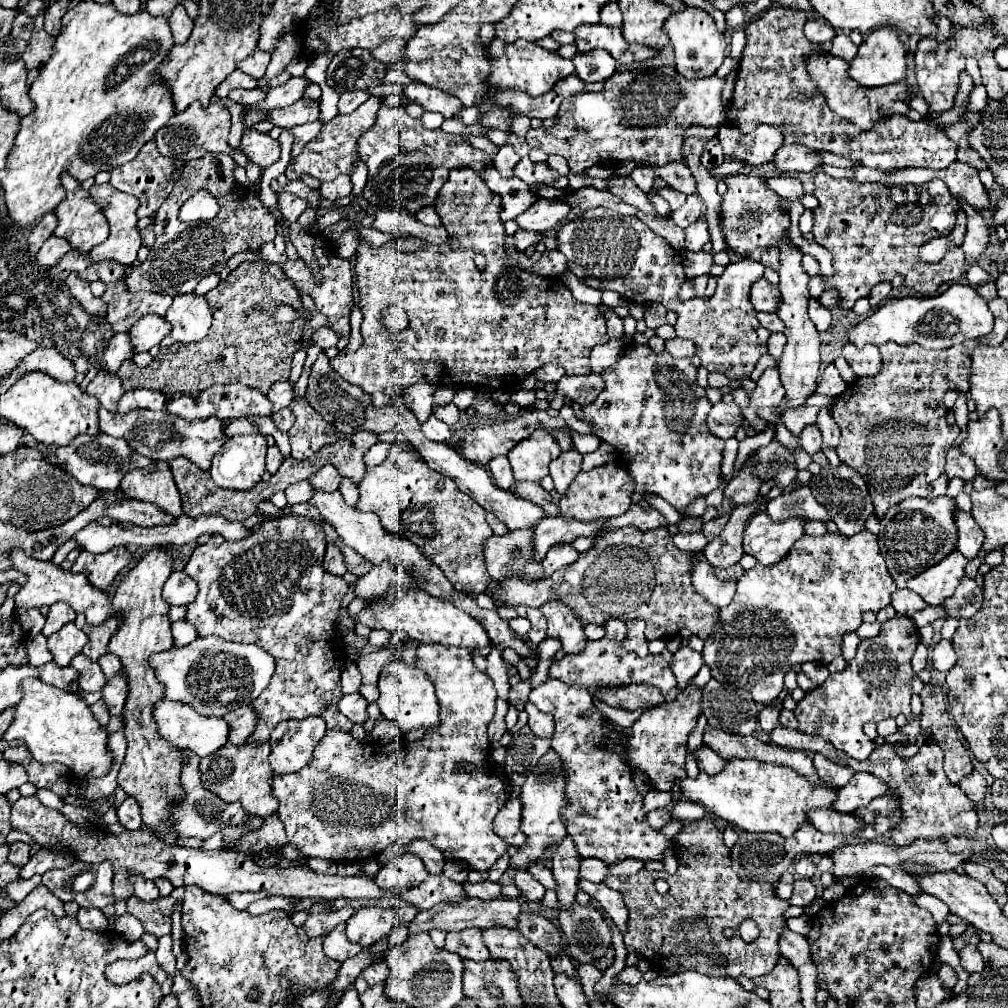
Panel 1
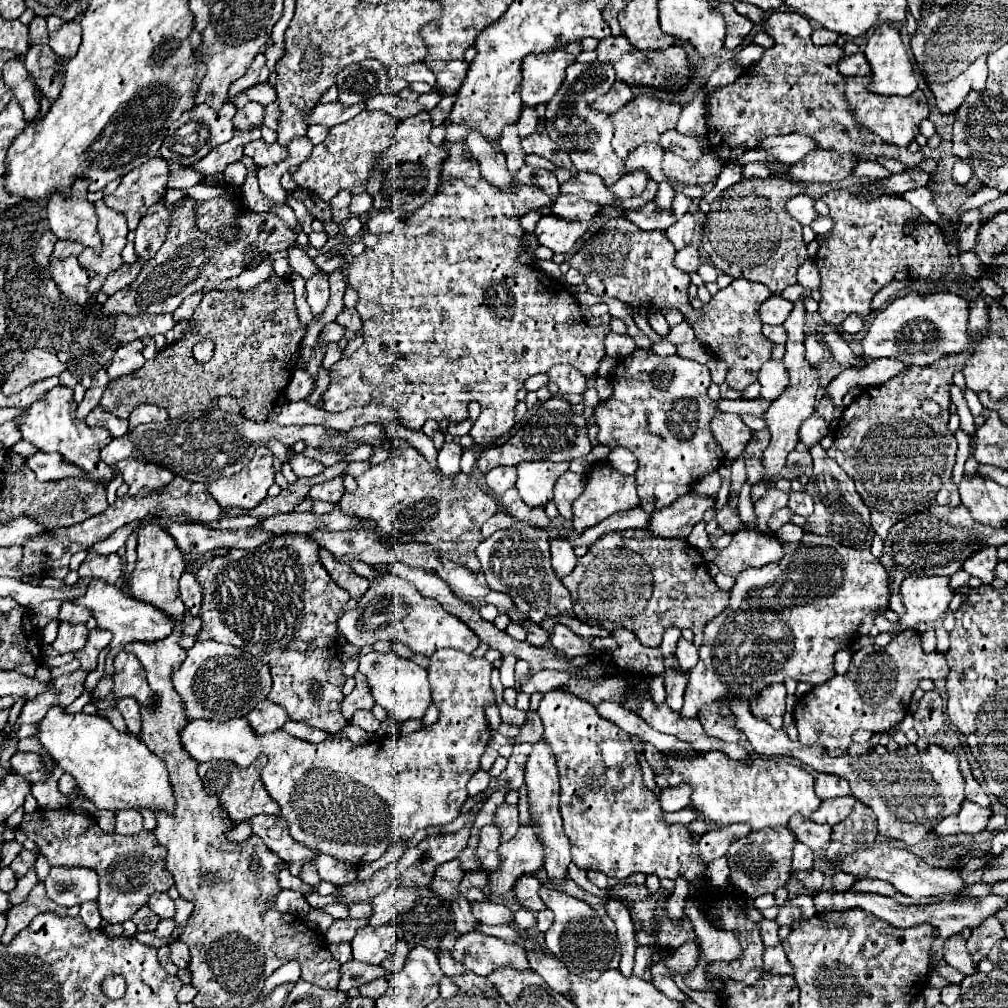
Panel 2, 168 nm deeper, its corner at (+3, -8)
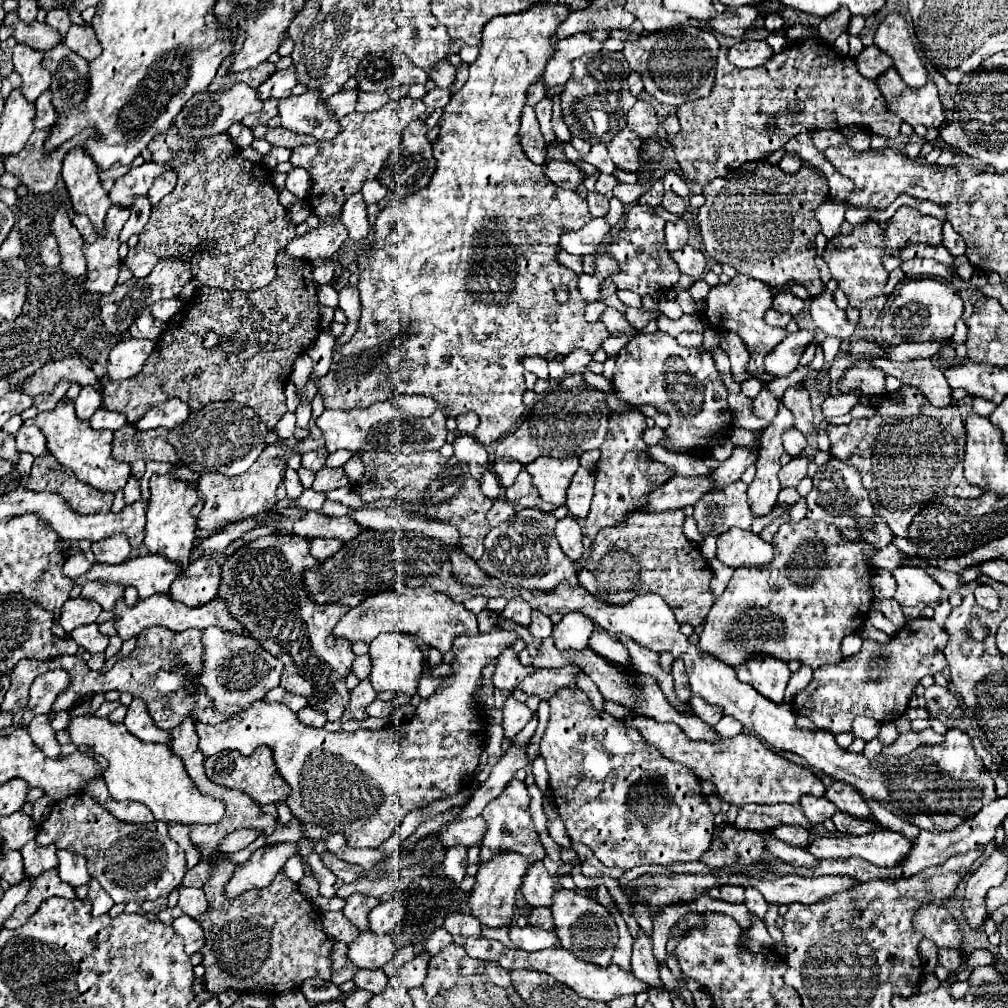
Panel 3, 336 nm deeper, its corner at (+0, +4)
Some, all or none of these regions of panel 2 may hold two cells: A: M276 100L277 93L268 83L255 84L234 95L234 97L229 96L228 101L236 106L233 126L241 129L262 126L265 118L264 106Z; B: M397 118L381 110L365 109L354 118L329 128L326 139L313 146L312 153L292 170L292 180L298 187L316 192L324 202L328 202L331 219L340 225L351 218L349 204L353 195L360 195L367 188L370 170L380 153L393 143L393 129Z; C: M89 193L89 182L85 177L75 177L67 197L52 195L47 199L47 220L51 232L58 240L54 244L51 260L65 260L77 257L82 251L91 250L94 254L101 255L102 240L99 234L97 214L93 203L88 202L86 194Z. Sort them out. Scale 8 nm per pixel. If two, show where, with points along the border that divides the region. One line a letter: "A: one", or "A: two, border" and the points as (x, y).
A: two, border (264, 105), (256, 101), (250, 101), (236, 109)
B: two, border (353, 194), (348, 189), (340, 189), (331, 198), (329, 203)
C: two, border (58, 240), (69, 239), (79, 241), (87, 248)

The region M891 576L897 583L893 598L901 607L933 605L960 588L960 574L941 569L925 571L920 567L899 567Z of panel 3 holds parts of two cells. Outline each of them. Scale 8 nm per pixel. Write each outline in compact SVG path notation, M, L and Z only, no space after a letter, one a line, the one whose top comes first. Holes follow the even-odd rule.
M899 567L891 574L897 583L895 590L896 603L901 607L925 606L945 598L941 588L926 571L920 567Z
M941 569L927 570L926 573L931 576L941 588L944 588L946 595L956 590L956 588L960 588L960 574L954 574L953 572L947 572Z

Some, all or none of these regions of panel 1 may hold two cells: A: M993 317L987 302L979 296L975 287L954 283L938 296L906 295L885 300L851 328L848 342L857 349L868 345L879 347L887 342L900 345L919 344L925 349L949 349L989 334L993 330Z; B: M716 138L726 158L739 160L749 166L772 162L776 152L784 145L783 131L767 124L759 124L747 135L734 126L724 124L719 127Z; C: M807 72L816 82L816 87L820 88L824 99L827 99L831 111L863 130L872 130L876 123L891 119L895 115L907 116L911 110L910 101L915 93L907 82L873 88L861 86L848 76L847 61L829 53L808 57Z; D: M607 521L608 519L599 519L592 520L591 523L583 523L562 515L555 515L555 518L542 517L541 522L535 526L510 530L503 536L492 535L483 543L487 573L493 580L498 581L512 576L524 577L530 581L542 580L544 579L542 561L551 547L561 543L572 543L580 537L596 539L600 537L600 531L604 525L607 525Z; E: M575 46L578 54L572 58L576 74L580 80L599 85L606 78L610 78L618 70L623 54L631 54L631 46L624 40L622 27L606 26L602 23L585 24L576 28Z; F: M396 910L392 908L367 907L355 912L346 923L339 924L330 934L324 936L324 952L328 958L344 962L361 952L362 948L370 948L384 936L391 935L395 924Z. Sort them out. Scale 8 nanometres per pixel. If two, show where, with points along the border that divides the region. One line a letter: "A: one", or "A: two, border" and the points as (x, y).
A: one
B: one
C: one
D: two, border (535, 526), (531, 554), (534, 559), (541, 561)
E: two, border (578, 53), (602, 48), (606, 49), (619, 62)
F: two, border (346, 923), (346, 936), (362, 947)

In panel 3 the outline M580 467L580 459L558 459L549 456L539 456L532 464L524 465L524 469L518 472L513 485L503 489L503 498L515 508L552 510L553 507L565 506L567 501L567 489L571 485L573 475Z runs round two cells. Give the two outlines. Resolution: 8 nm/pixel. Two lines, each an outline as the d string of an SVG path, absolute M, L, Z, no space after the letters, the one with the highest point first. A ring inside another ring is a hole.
M539 456L532 464L524 465L543 502L553 507L566 505L567 489L579 467L580 459L558 459L549 456Z
M521 469L513 485L503 489L503 498L515 508L535 508L544 509L544 511L553 509L552 505L545 504L542 496L539 496L538 489L535 488L534 481L527 469Z

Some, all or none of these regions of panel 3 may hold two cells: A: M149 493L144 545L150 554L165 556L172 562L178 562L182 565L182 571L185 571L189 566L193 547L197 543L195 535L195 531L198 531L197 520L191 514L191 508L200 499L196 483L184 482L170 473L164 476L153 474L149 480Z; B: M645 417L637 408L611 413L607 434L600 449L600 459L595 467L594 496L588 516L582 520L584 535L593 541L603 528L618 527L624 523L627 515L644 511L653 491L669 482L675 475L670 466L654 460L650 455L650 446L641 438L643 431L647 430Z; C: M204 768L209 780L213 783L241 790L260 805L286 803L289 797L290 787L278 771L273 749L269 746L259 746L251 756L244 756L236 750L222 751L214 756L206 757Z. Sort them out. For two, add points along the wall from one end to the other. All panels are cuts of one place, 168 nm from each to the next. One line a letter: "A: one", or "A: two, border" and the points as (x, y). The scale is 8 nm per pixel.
A: one
B: one
C: one

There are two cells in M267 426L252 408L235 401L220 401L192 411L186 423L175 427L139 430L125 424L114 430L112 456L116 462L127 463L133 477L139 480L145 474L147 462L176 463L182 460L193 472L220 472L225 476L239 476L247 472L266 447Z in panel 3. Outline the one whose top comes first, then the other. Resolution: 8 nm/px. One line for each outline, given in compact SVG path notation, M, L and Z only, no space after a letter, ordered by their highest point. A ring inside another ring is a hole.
M220 401L192 411L187 417L186 423L175 427L175 429L169 429L167 439L173 446L178 460L182 460L193 472L220 472L220 474L230 477L244 474L253 466L266 447L265 437L269 431L263 420L259 419L252 408L242 406L235 401Z
M125 424L114 430L112 440L112 456L116 462L127 463L131 467L133 477L139 480L145 474L147 462L178 461L173 446L168 442L168 428L139 430L134 425Z

